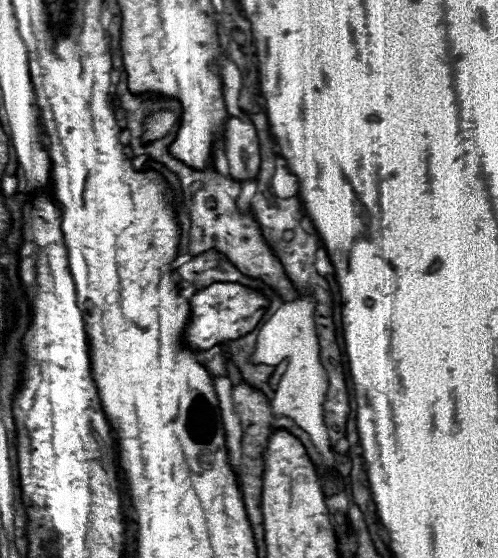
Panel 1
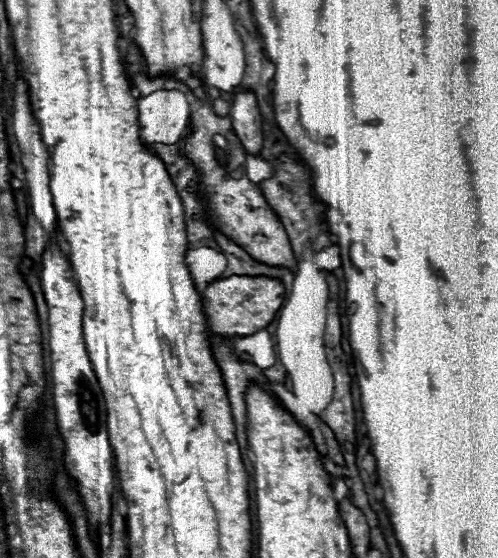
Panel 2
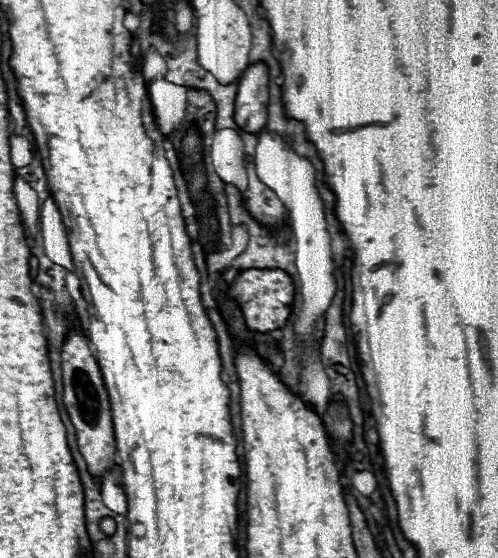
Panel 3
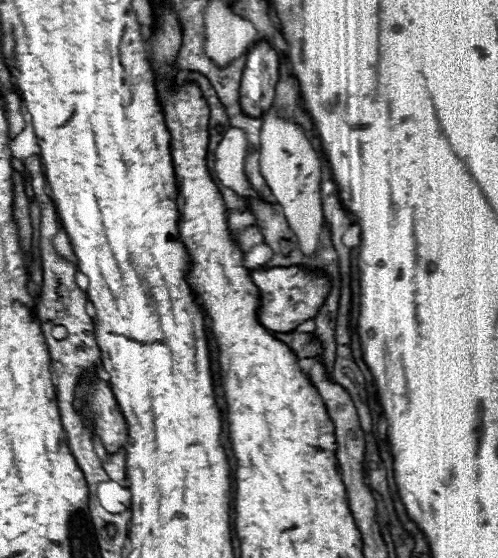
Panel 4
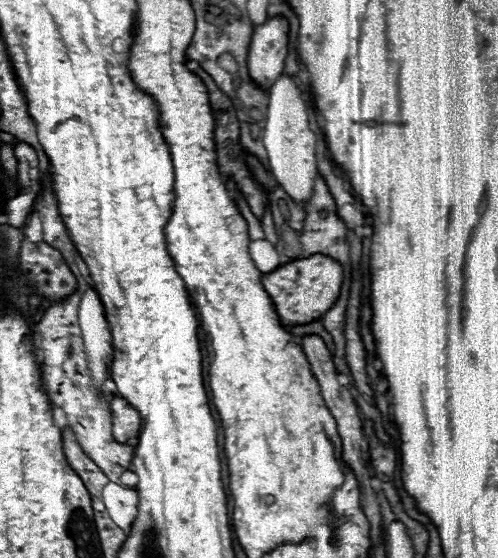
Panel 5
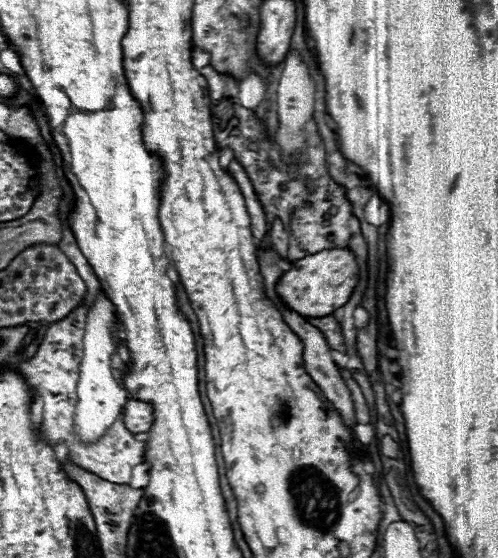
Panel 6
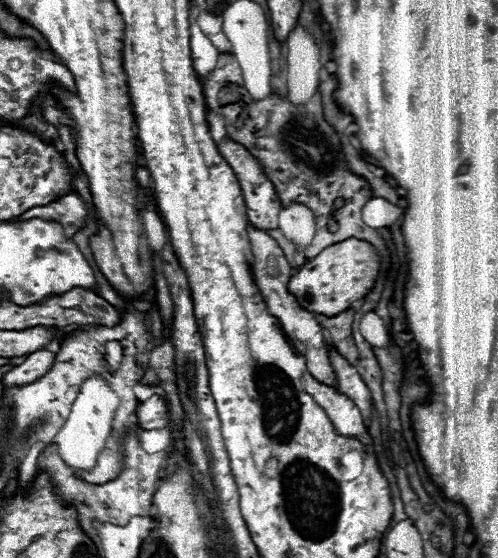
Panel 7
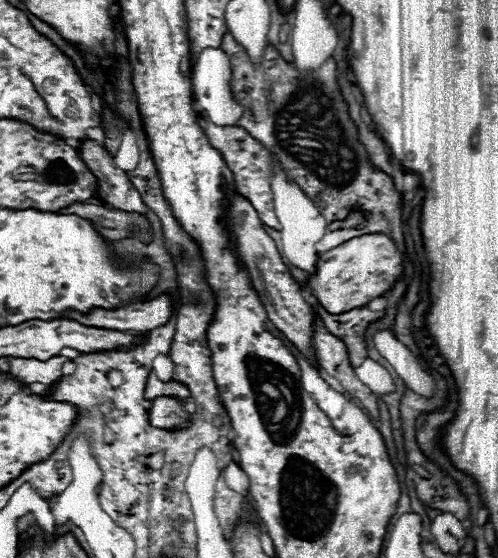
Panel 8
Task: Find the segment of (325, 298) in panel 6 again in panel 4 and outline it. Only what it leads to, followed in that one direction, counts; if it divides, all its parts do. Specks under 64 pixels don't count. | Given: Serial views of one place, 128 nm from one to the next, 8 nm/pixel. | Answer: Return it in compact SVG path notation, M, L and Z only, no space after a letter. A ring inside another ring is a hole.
M300 266L292 268L268 268L268 270L252 270L250 272L258 292L260 292L260 308L258 322L272 332L290 332L304 320L310 320L320 310L324 298L328 296L330 282L320 272L306 272Z

